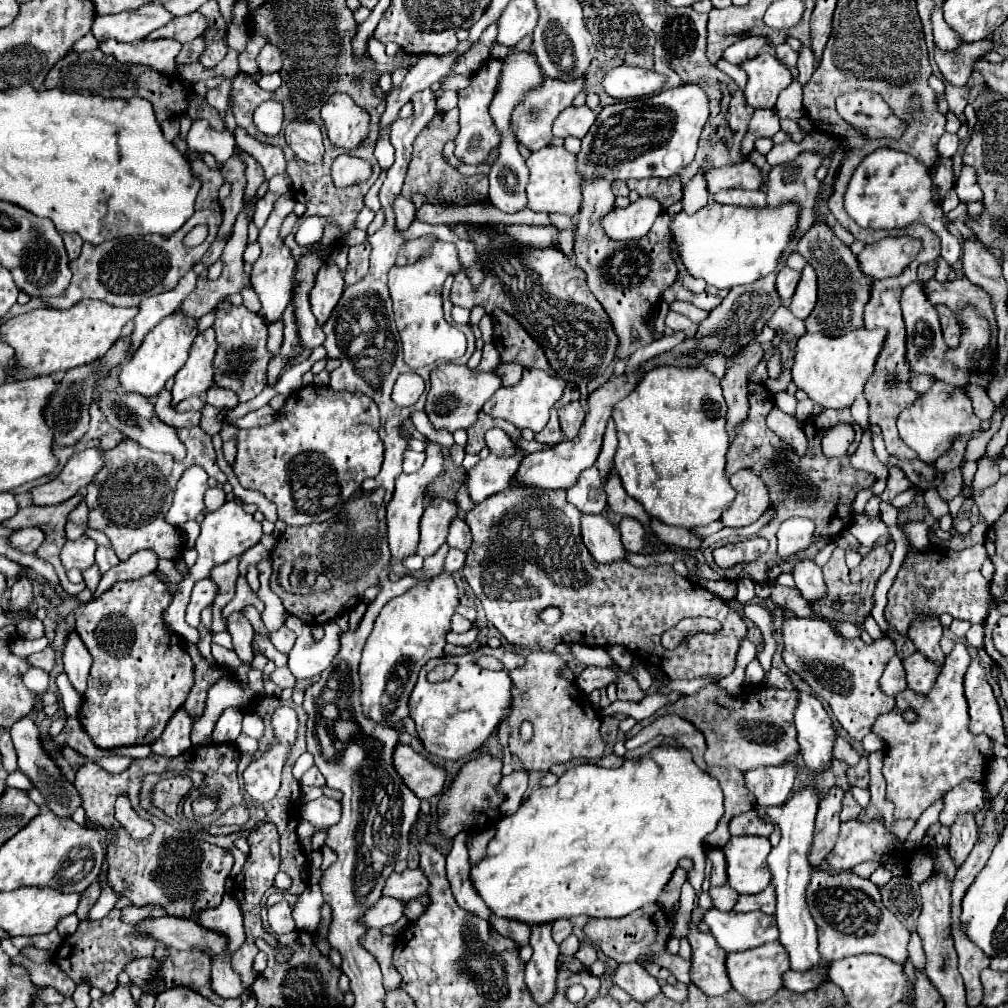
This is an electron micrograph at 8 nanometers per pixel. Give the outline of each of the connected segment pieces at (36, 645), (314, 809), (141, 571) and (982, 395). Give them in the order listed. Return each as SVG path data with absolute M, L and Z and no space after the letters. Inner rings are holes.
M45 636L39 638L39 640L23 640L23 638L17 638L15 644L11 646L11 652L13 652L15 656L25 658L25 656L29 656L29 654L33 654L33 652L41 652L47 644L49 644L49 640L47 640Z
M321 796L313 802L305 802L301 808L301 820L307 820L315 830L327 830L341 818L341 804L333 798Z
M139 550L131 554L125 562L119 562L113 570L105 572L95 596L101 596L105 590L109 590L115 582L127 582L127 580L137 580L145 574L151 574L157 568L159 556L153 550Z
M969 385L966 392L972 402L975 415L981 421L991 418L995 410L995 404L987 395L986 390L976 385Z

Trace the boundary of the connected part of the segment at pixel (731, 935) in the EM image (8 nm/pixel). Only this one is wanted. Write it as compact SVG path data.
M711 908L701 920L727 952L757 948L779 938L775 916L763 912L719 912Z

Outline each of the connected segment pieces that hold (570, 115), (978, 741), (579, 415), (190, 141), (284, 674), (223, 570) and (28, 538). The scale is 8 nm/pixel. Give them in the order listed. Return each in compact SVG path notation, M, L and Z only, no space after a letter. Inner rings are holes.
M569 106L557 116L557 122L553 124L553 134L561 138L567 136L583 138L593 126L593 122L595 122L593 110L589 110L587 106Z
M955 644L951 654L945 658L945 666L929 694L903 690L895 696L895 708L881 714L873 724L873 732L885 742L885 798L895 804L895 818L905 818L905 814L921 814L965 778L983 780L983 766L987 770L993 752L991 738L969 734L969 714L963 694L963 678L969 664L971 656L967 646ZM907 708L919 712L919 718L913 724L907 724L901 718L901 712Z
M571 402L571 404L563 406L559 410L559 420L561 420L561 430L563 430L565 438L573 440L585 420L585 410L583 410L581 402Z
M193 120L187 134L187 148L193 152L209 152L215 156L215 160L225 162L235 150L235 138L229 130L213 130L207 120Z
M285 666L285 668L275 668L275 672L273 672L273 682L277 684L277 686L281 686L281 688L293 688L293 684L295 684L295 678L291 676L291 672L289 672L289 668Z
M231 558L225 564L219 564L211 570L211 578L213 582L219 584L219 594L217 594L217 602L213 604L213 630L221 632L225 630L225 620L221 620L221 610L225 608L227 602L233 600L235 596L235 582L239 578L239 558Z
M23 528L11 534L9 538L13 542L13 546L17 546L17 550L25 552L25 554L33 554L43 542L45 542L45 532L39 528Z

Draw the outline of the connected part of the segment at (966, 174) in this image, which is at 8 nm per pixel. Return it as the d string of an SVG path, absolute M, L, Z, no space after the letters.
M963 166L961 174L959 174L957 184L955 184L955 190L957 190L957 194L963 194L963 200L965 200L965 202L981 200L981 198L983 198L981 188L977 186L977 180L975 180L975 174L973 174L973 168L967 168L967 166Z

